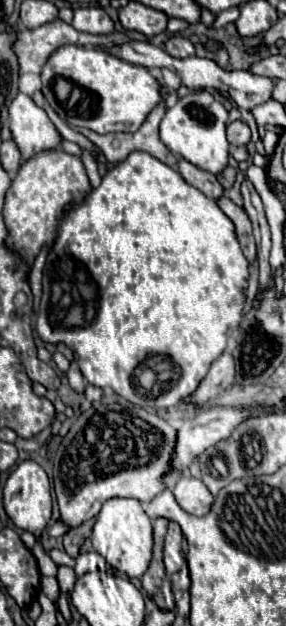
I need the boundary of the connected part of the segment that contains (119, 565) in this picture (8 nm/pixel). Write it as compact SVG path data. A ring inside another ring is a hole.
M134 498L106 500L92 530L92 546L112 568L130 578L142 578L152 558L152 522L140 502Z

